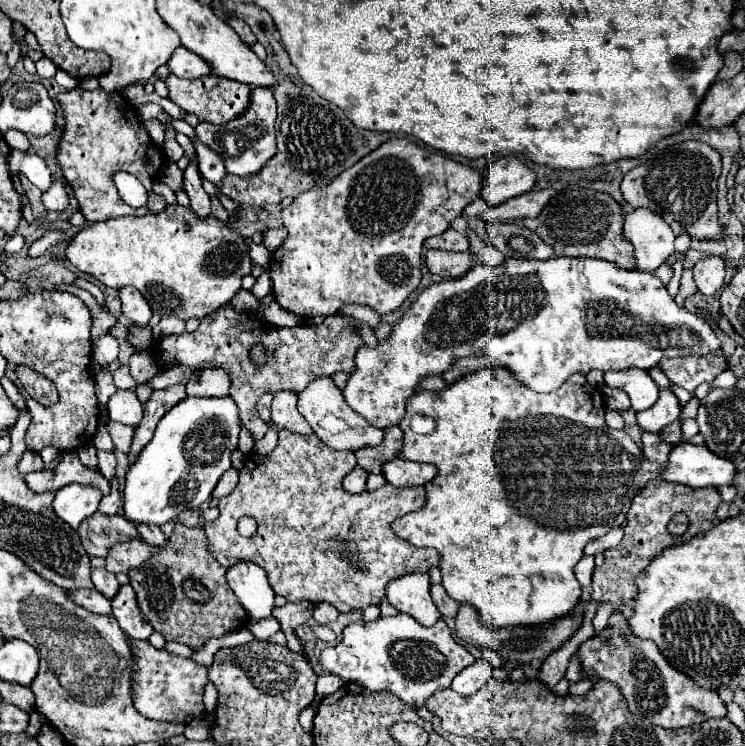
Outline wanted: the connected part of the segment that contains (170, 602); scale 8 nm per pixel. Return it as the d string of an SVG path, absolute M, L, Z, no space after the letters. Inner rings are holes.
M176 522L172 536L158 554L148 558L138 570L130 570L130 584L138 596L138 606L148 622L166 640L200 650L212 636L224 636L248 622L246 610L226 582L226 568L208 552L202 528L186 528Z

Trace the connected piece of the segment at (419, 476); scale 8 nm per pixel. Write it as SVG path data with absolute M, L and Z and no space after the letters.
M394 458L382 466L382 474L386 480L398 488L410 488L410 486L424 486L436 476L434 464L416 464L404 458Z

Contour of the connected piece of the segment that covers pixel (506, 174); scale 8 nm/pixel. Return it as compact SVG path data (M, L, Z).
M516 156L498 158L490 164L484 184L484 198L490 206L498 206L518 194L526 194L534 188L536 174Z

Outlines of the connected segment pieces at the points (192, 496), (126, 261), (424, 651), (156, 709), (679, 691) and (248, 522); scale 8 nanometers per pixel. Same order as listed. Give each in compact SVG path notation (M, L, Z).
M184 398L158 422L148 446L130 466L124 486L124 518L134 524L162 526L190 508L200 508L220 476L230 468L230 454L238 448L240 418L236 404L226 398Z
M180 204L168 206L162 214L146 214L142 218L138 216L120 216L120 218L108 218L90 226L84 226L66 246L66 258L86 274L92 274L108 288L124 288L134 286L140 290L140 294L150 304L152 312L166 316L176 316L182 320L190 318L204 318L206 314L212 314L224 304L230 304L234 294L240 290L242 276L250 274L252 260L248 256L248 244L246 240L228 228L226 224L218 222L214 216L200 220L190 208L184 208Z
M408 614L378 618L376 622L354 622L344 630L338 646L327 647L320 654L326 672L338 674L372 692L392 692L408 706L424 706L436 690L448 688L452 678L474 664L474 656L454 642L450 628L440 618L434 626L424 628Z
M128 638L130 648L134 650L134 678L132 678L132 702L134 708L152 720L170 720L170 722L190 722L204 714L202 694L204 684L208 682L208 672L204 666L196 664L190 658L178 658L170 652L156 650L146 640Z
M618 612L610 616L610 624L602 636L590 638L578 648L578 656L584 666L582 678L602 678L616 684L622 690L632 714L638 718L650 718L662 728L686 728L700 724L706 718L726 716L726 704L714 690L704 690L688 676L674 670L654 642L640 640L630 632L626 618Z
M247 516L242 517L238 522L237 530L240 535L244 537L251 537L256 533L257 523L253 518Z

